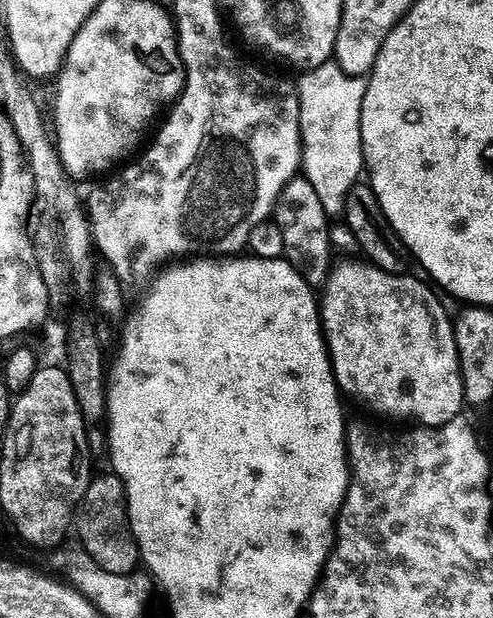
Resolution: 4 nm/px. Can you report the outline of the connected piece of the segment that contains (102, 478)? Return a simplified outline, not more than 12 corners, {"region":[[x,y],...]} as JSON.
{"region":[[116,473],[90,476],[75,514],[80,548],[103,571],[138,568]]}

